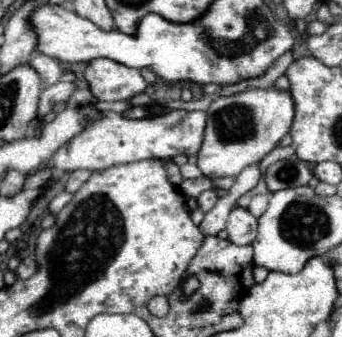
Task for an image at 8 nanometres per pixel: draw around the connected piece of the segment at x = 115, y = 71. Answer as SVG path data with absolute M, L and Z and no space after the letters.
M93 59L85 69L85 79L99 101L125 101L143 93L147 87L139 69L125 67L111 59Z

